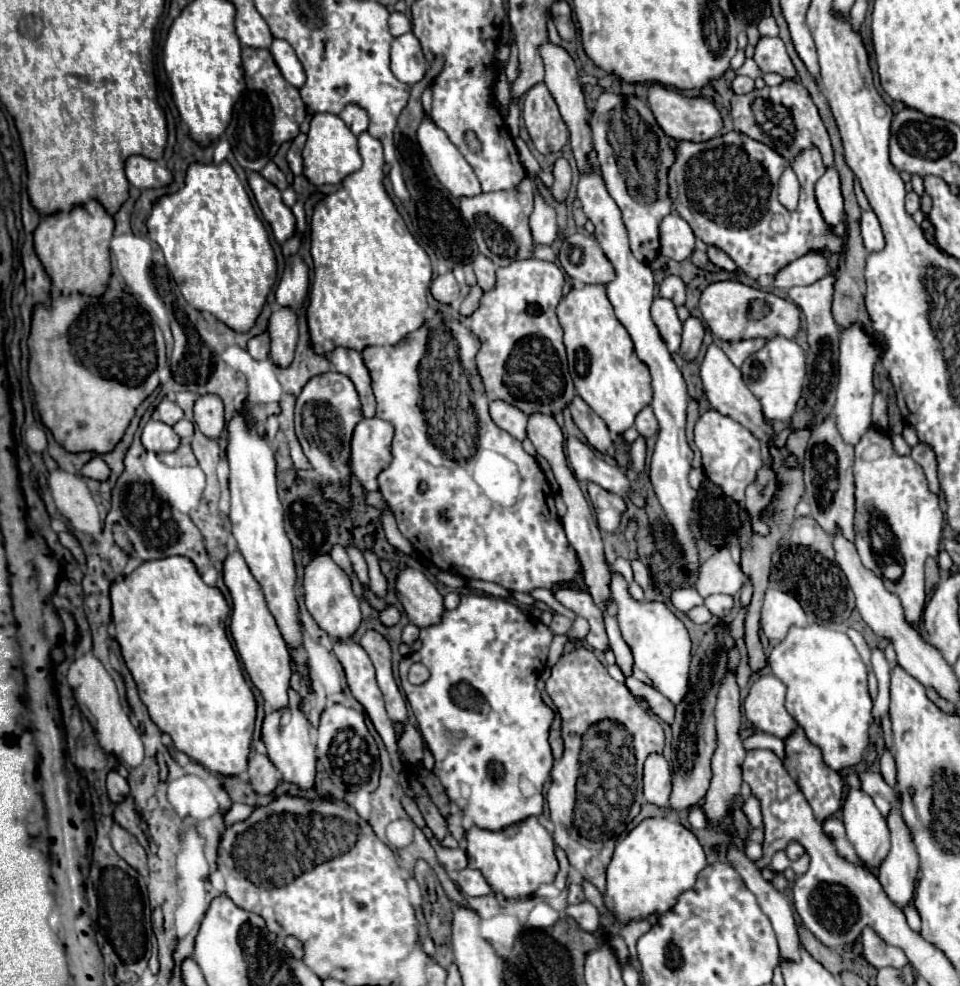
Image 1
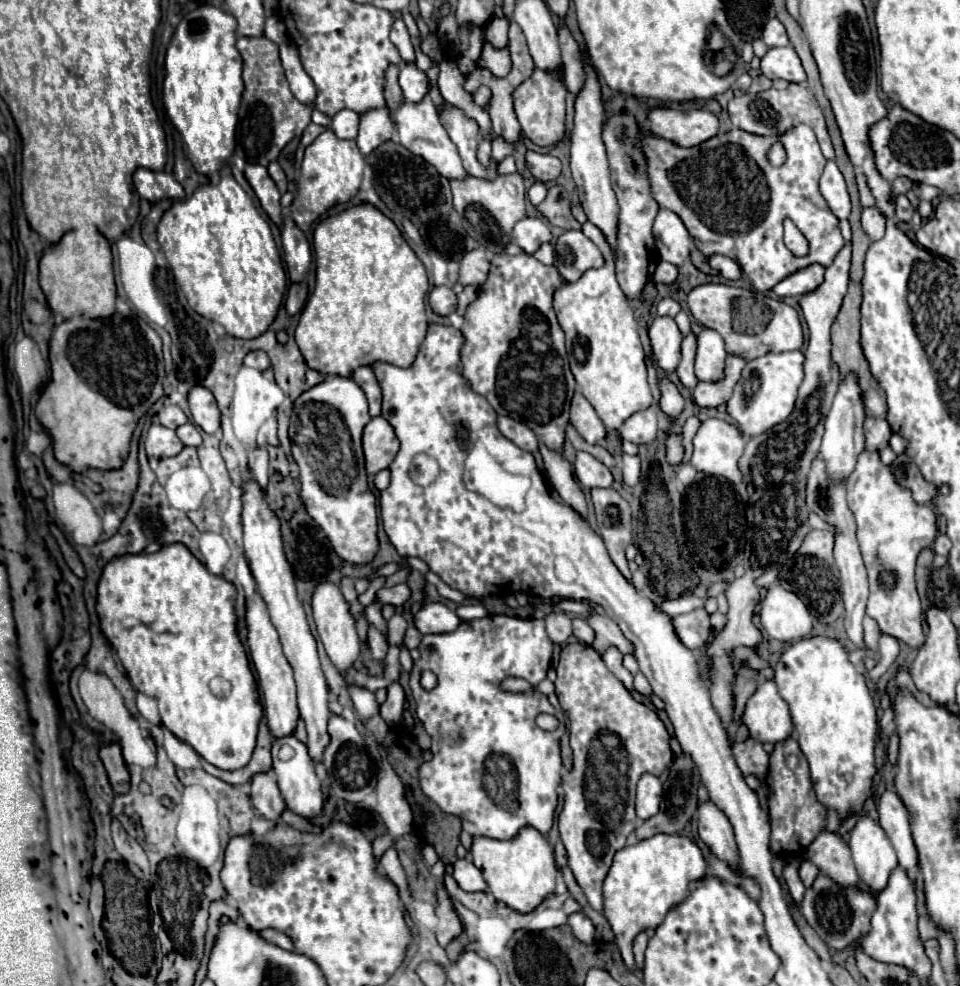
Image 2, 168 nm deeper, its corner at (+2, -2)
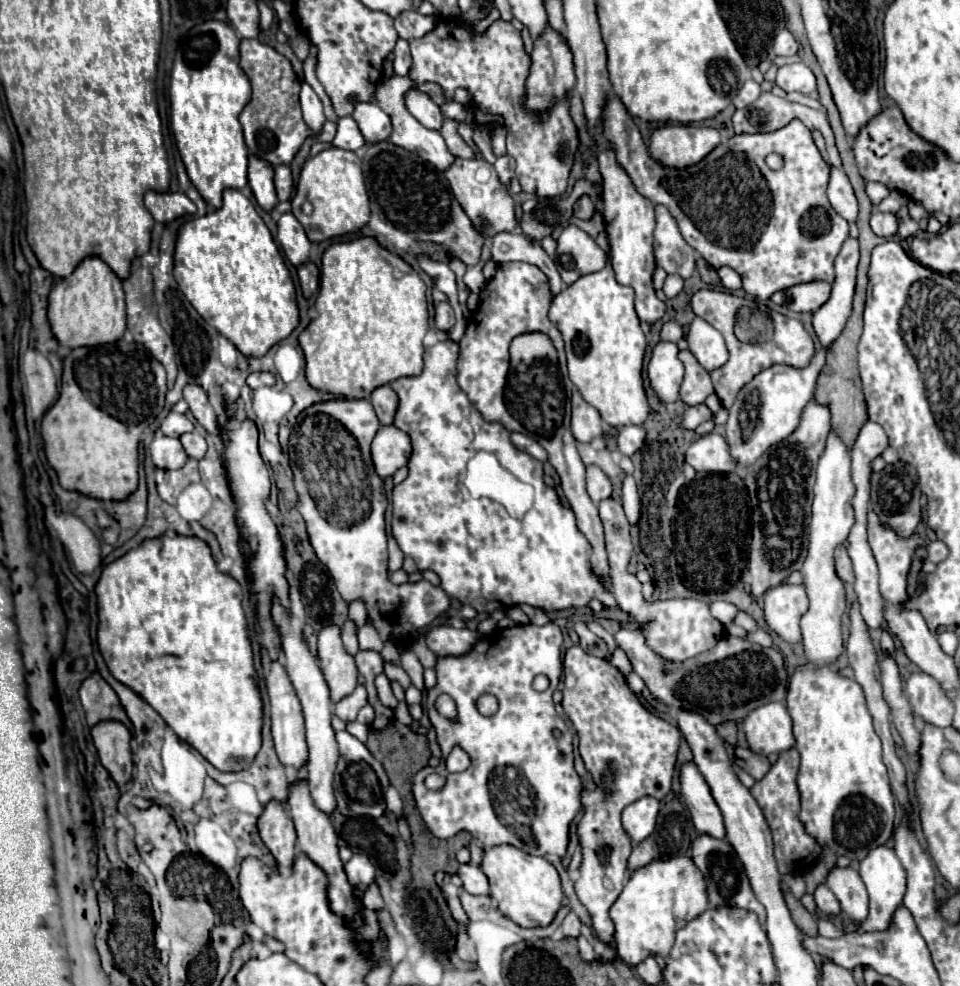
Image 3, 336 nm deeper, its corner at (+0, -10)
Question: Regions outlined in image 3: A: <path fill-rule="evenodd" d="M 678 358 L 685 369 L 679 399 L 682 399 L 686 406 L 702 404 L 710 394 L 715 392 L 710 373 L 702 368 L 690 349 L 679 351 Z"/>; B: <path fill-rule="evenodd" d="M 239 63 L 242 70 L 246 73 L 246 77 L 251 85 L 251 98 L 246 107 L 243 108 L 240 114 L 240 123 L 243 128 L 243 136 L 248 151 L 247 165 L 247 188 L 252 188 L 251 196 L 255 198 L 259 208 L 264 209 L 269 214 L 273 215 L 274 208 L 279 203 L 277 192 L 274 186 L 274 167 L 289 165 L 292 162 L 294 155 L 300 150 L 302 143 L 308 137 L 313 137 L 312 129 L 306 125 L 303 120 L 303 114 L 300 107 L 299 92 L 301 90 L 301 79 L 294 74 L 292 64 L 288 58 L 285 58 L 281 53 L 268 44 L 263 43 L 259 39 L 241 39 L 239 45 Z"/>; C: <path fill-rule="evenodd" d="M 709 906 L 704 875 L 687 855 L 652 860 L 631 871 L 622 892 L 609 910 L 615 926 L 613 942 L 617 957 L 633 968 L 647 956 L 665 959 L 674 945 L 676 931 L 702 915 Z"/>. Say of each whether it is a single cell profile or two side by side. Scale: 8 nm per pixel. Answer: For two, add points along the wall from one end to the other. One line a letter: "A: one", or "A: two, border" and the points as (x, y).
A: one
B: two, border (249, 156), (260, 157), (273, 167)
C: one

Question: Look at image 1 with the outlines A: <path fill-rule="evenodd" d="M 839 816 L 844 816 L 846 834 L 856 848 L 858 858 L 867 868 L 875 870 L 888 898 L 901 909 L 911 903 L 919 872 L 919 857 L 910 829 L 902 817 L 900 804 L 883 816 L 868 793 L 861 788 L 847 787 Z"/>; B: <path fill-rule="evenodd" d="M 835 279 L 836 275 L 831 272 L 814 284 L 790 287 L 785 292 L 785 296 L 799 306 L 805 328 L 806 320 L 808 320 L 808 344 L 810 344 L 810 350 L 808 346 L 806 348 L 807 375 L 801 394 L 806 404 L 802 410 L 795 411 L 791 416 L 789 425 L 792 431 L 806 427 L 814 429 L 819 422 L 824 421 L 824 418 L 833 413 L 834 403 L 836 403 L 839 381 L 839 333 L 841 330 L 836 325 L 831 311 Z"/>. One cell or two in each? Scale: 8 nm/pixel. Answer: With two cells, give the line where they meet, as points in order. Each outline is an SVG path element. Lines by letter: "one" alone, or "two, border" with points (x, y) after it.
A: two, border (885, 816), (890, 845), (887, 854), (875, 870)
B: one

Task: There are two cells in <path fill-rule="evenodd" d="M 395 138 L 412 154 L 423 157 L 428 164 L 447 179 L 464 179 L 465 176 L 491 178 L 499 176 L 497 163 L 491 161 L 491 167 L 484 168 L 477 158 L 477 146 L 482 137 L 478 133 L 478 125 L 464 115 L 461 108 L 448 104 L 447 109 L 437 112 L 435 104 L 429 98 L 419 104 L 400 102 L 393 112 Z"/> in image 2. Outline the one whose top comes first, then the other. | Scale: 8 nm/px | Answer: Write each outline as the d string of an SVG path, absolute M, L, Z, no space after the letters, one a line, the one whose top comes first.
M425 98L419 104L400 102L392 115L395 123L396 140L399 140L400 144L405 146L412 154L423 157L444 178L464 179L467 176L458 147L450 140L450 136L440 123L439 113L431 99Z
M448 104L447 109L439 113L440 123L444 126L450 140L458 147L460 158L467 175L478 178L499 176L497 163L491 161L491 167L484 168L477 158L477 146L482 137L478 133L478 125L464 115L461 108Z

